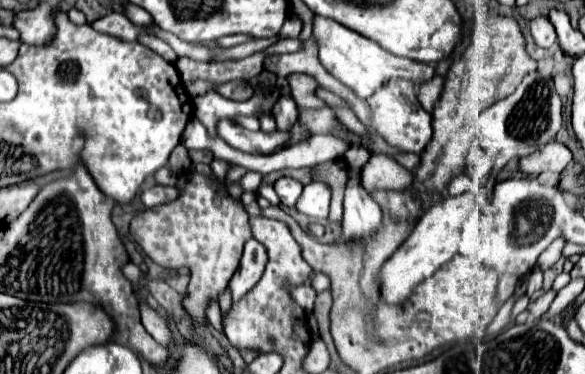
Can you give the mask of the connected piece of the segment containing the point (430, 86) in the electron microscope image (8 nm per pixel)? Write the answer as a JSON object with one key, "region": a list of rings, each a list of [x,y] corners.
{"region":[[[436,75],[434,79],[430,79],[430,81],[426,81],[426,83],[422,85],[418,99],[420,99],[420,103],[422,103],[422,107],[424,107],[426,111],[432,111],[434,101],[438,99],[440,91],[442,91],[442,79],[440,79],[438,75]]]}

